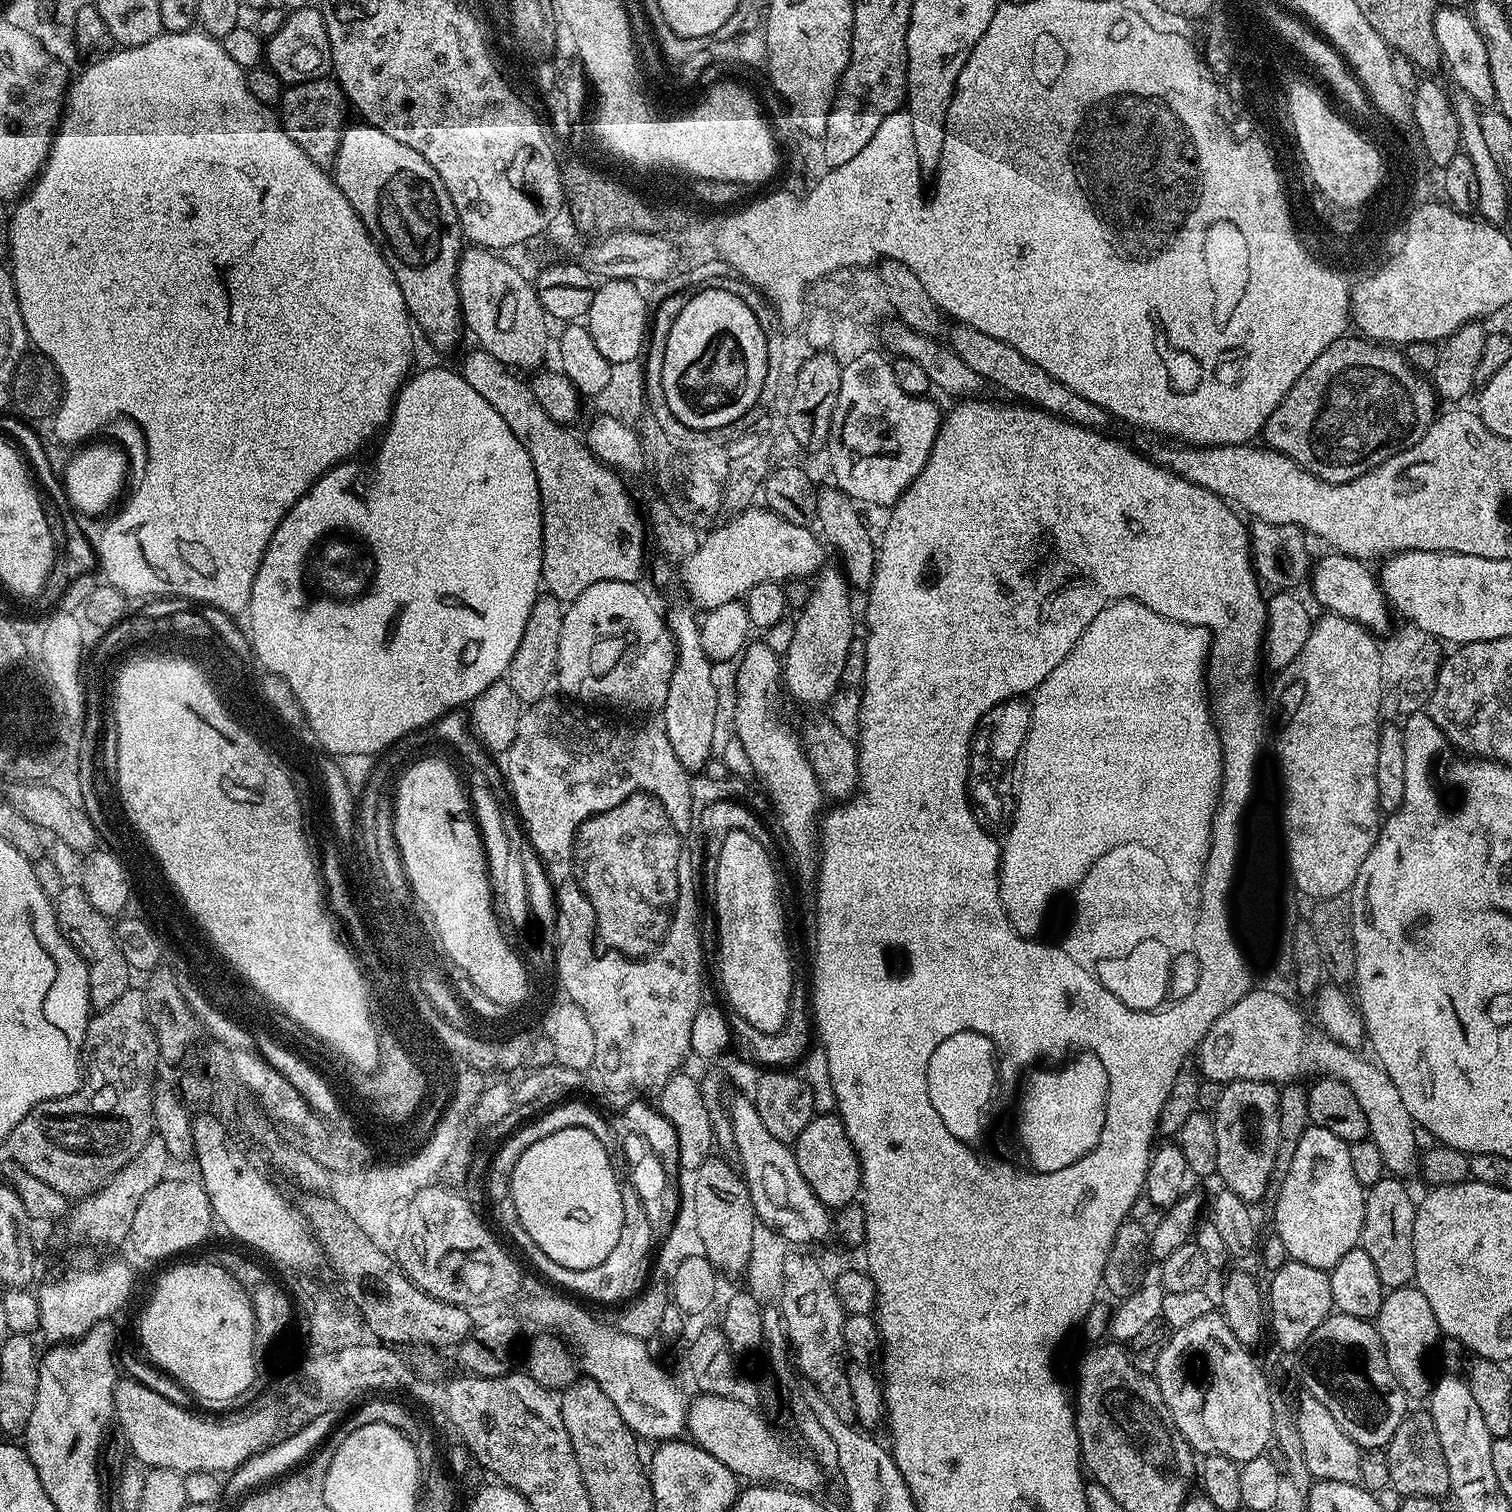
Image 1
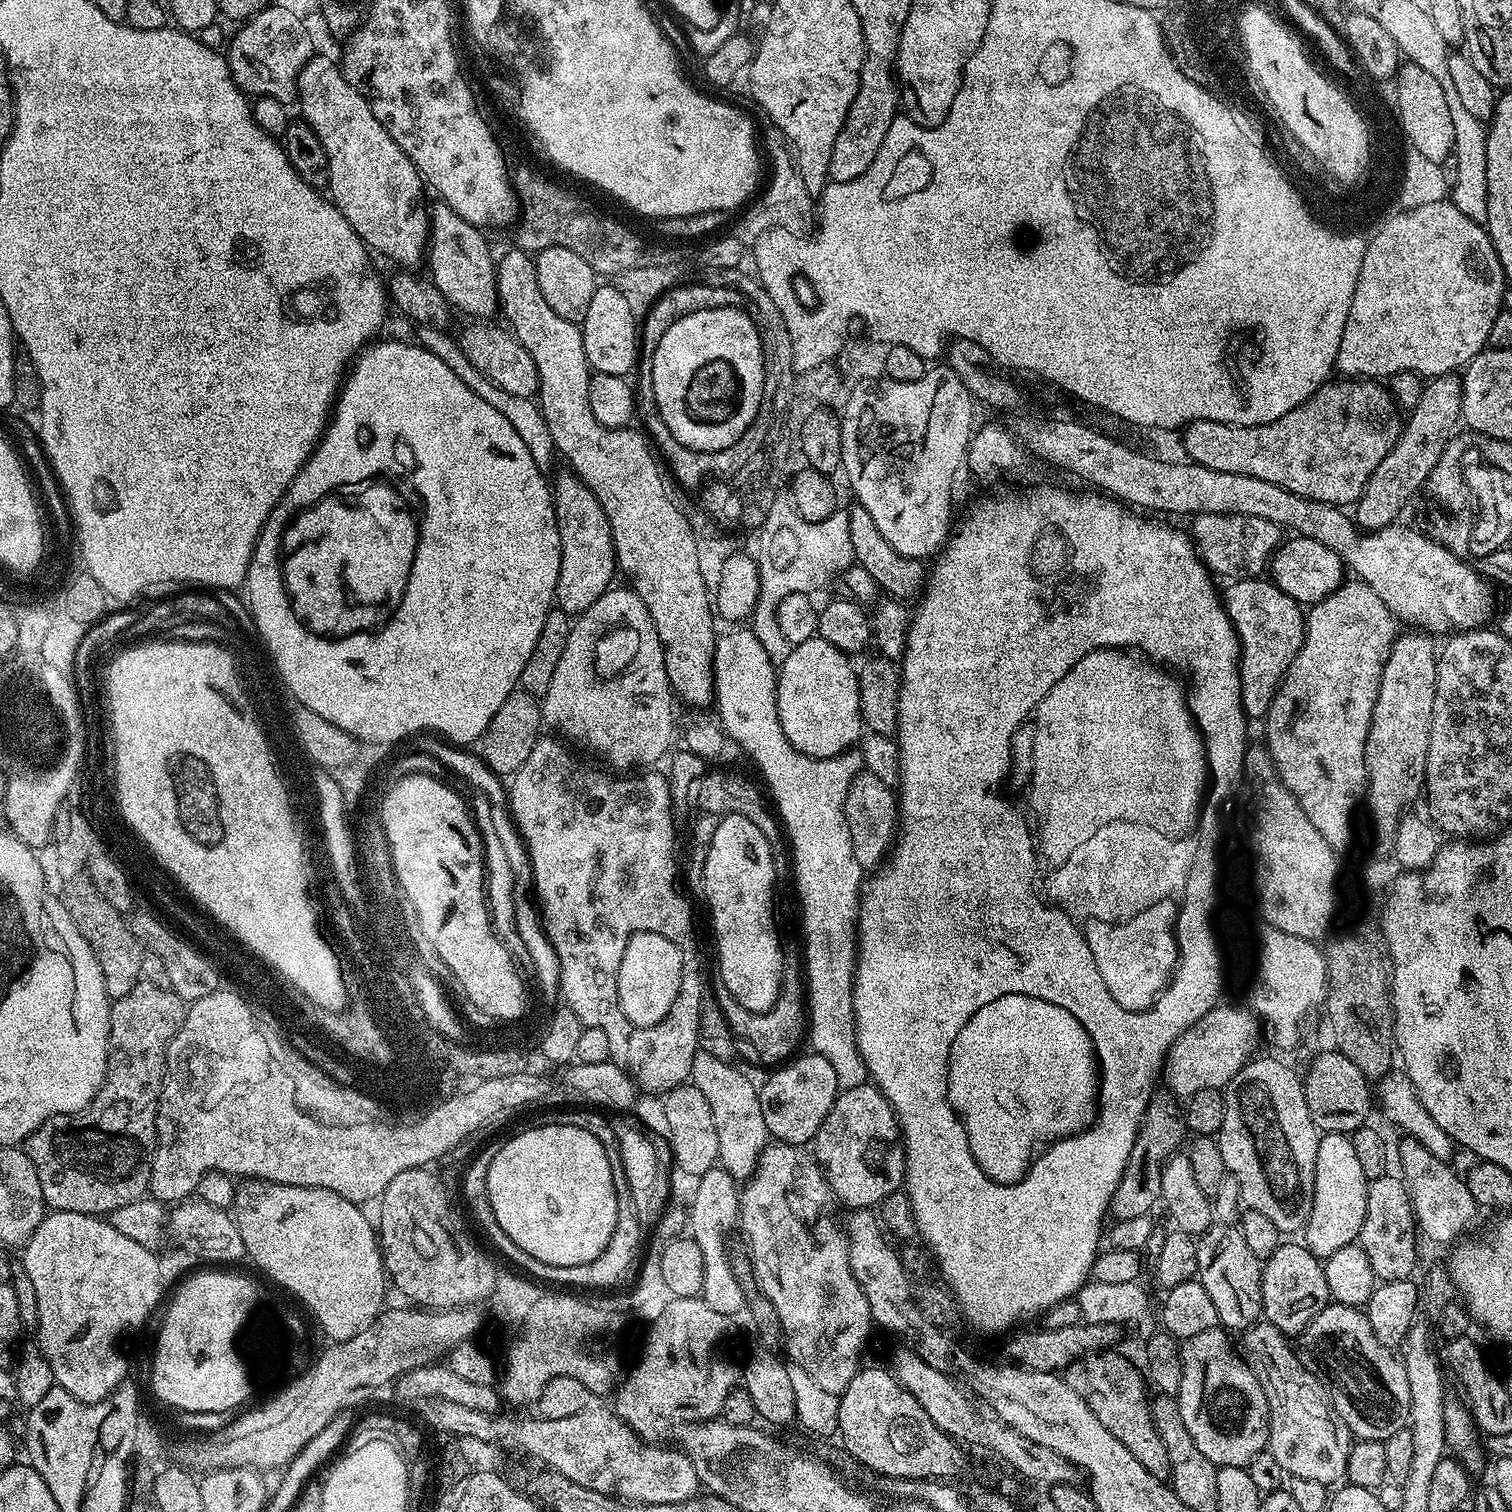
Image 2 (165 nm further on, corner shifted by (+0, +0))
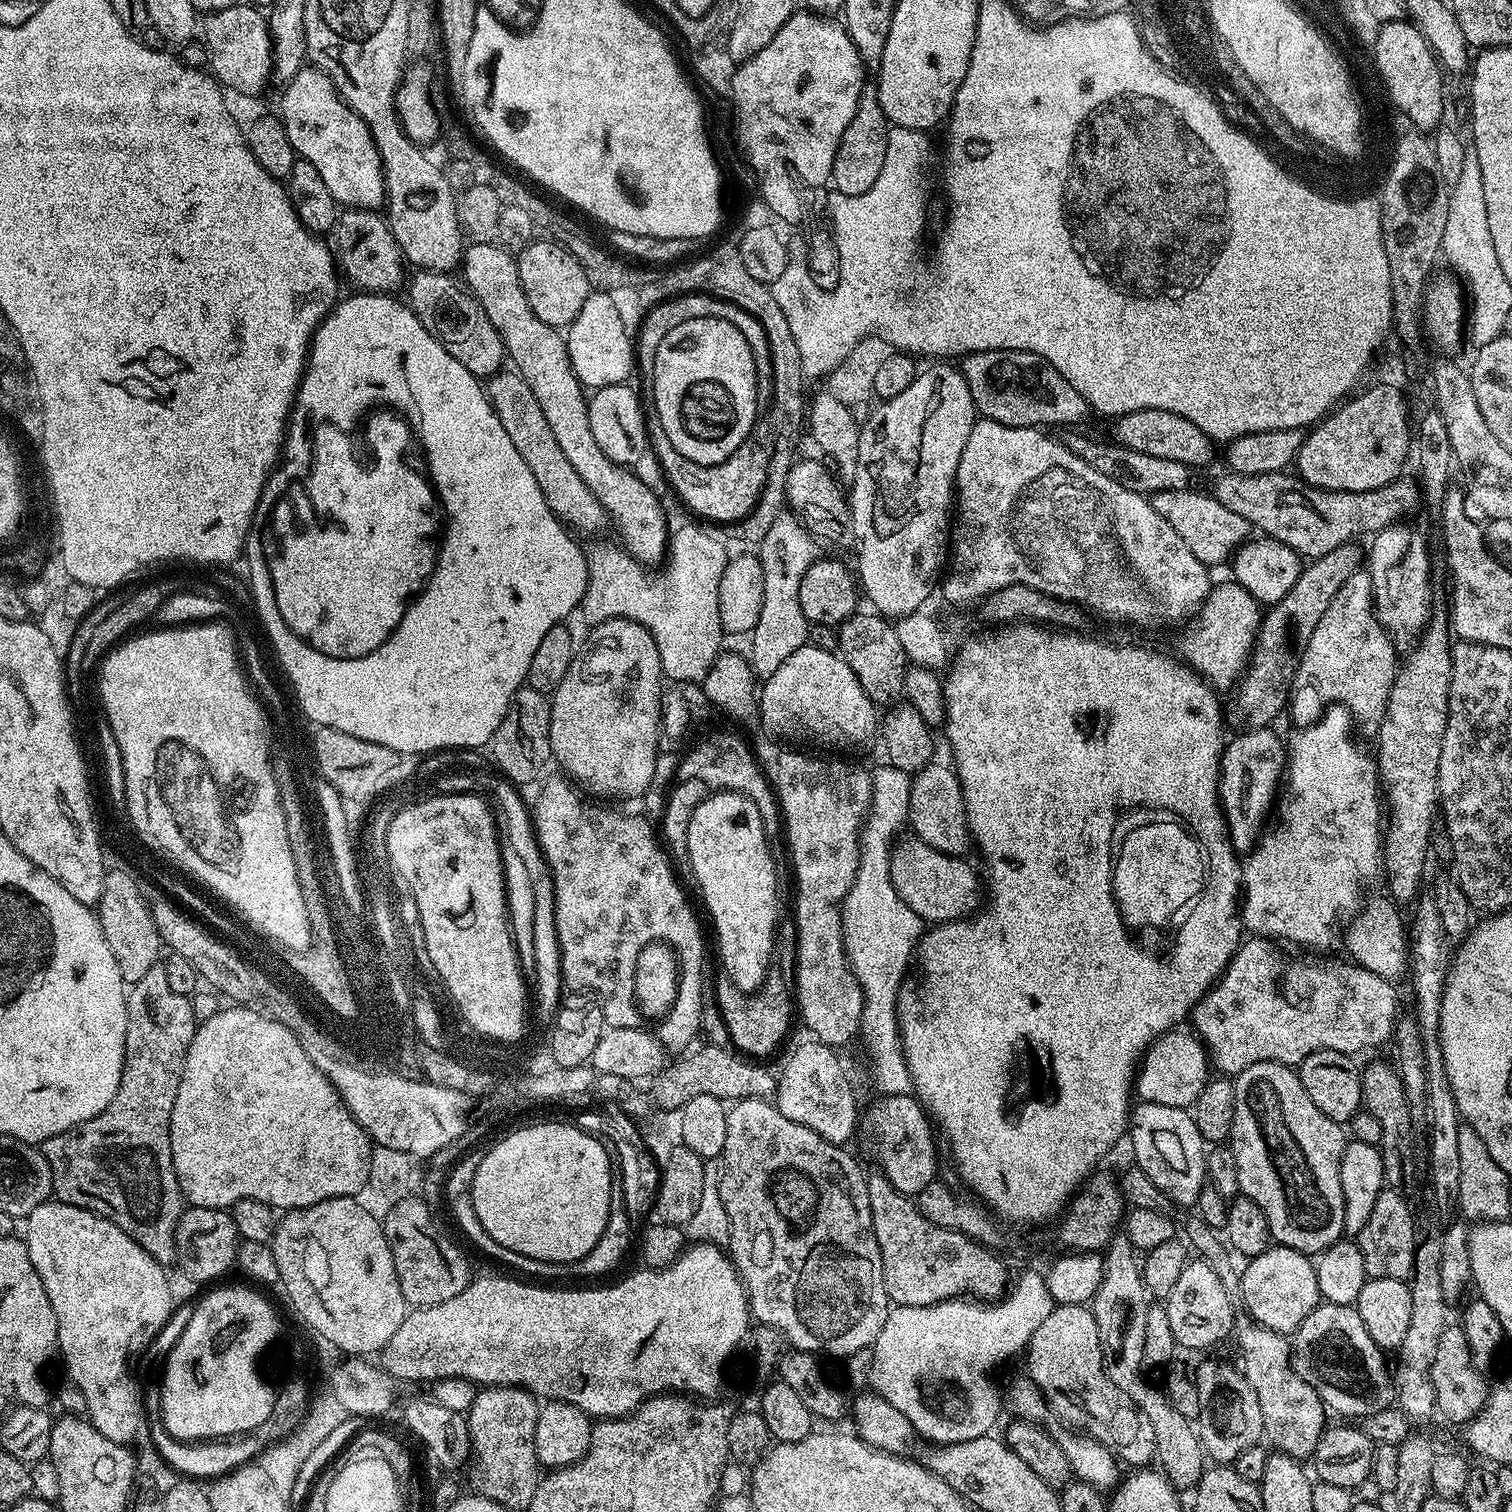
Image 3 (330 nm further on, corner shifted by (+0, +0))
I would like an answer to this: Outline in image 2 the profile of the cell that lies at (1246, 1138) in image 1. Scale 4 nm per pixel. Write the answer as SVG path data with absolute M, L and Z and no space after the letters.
M1253 1058L1223 1089L1225 1113L1218 1133L1218 1143L1222 1150L1222 1162L1227 1175L1238 1178L1240 1198L1245 1209L1258 1210L1265 1218L1270 1218L1278 1226L1281 1234L1299 1233L1307 1224L1314 1198L1314 1166L1318 1158L1321 1133L1310 1118L1306 1106L1304 1085L1301 1077L1292 1068L1287 1068L1280 1060L1260 1060Z

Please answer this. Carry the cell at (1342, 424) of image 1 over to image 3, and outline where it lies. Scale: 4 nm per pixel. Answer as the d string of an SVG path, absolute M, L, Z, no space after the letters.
M1134 410L1125 416L1115 417L1111 439L1122 447L1130 450L1142 451L1144 454L1153 455L1156 458L1173 459L1174 462L1188 464L1193 470L1204 468L1212 460L1212 448L1214 442L1190 418L1182 418L1182 414L1170 414L1170 410Z

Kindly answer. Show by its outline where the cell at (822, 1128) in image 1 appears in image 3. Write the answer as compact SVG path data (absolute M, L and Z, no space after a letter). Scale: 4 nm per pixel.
M881 1095L868 1109L862 1112L862 1136L872 1143L880 1159L879 1171L900 1192L915 1197L933 1183L936 1172L936 1144L932 1141L930 1117L919 1100L911 1095Z

